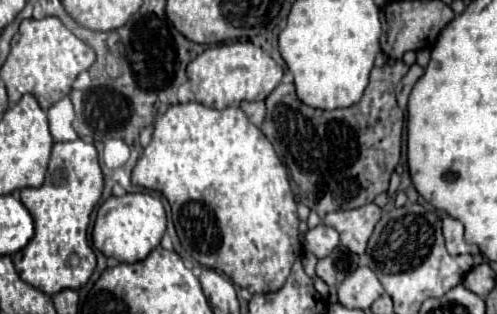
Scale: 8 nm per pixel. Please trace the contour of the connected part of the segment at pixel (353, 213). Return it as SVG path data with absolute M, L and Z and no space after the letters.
M366 204L356 210L330 212L330 214L326 214L326 218L322 222L336 228L342 238L350 238L356 234L356 254L362 254L366 250L368 238L374 230L376 222L380 220L380 214L382 214L382 210L378 206Z

